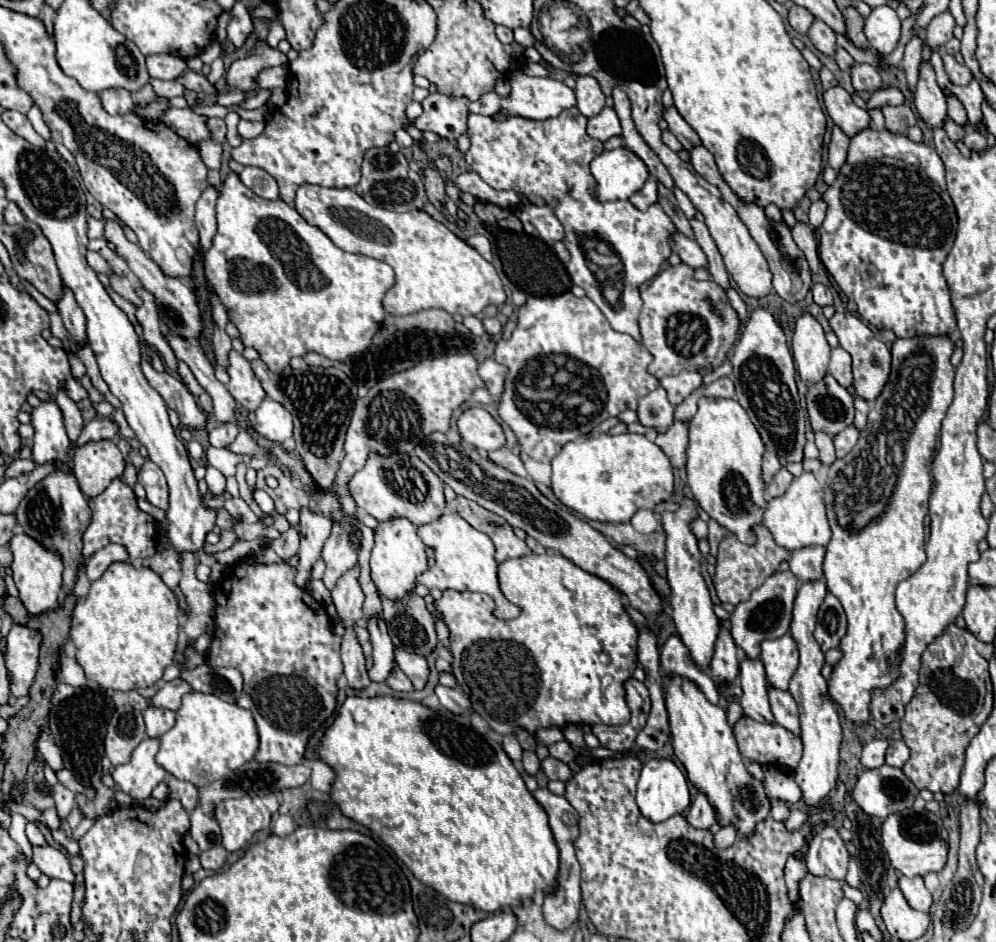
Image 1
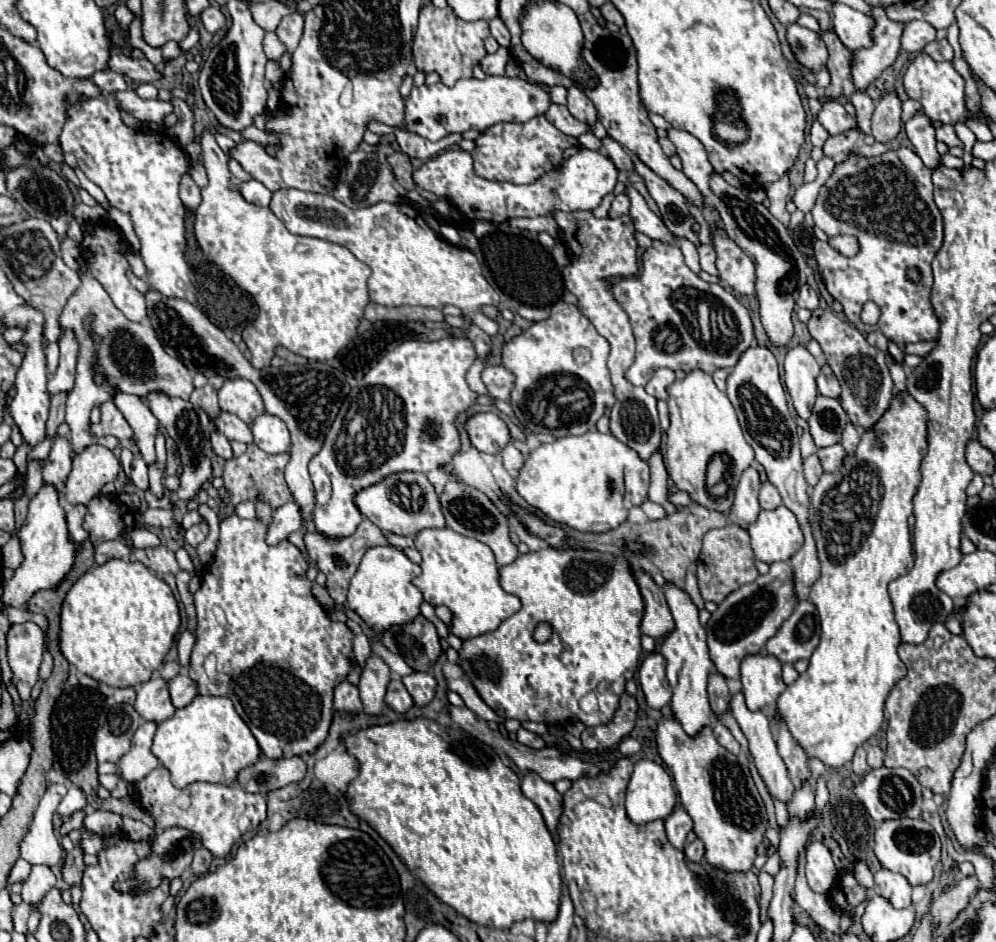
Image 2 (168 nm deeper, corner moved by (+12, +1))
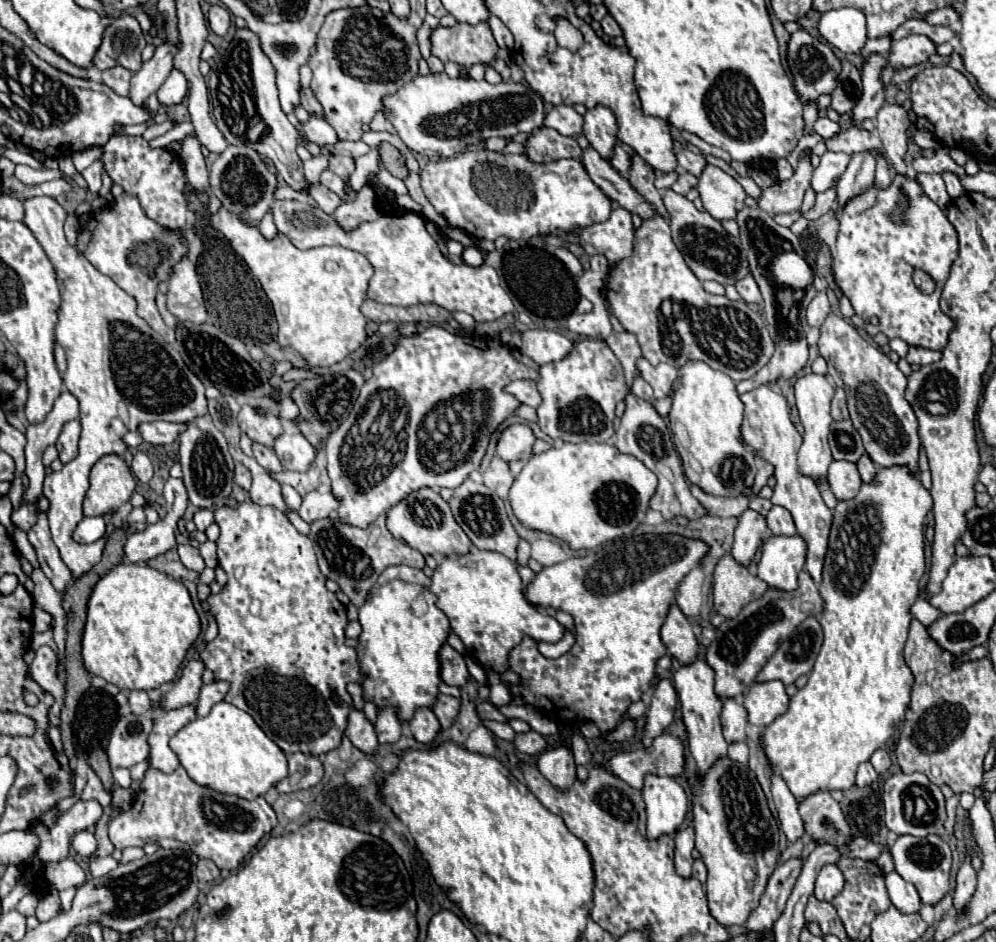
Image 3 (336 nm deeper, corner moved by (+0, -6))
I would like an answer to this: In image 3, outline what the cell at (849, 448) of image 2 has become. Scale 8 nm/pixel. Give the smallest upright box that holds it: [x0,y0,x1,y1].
[857,453,877,483]

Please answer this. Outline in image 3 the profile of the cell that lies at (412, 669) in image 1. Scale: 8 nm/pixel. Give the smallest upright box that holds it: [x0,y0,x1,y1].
[431,693,459,729]

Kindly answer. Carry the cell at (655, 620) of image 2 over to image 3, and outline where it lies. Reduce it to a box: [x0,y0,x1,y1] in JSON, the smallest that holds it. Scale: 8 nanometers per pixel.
[661,603,699,663]

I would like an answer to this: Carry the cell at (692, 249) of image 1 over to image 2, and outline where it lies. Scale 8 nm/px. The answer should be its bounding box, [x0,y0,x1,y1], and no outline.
[625,186,675,244]

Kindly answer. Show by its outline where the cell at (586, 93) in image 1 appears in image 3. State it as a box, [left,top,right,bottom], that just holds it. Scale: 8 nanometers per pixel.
[583,105,617,159]

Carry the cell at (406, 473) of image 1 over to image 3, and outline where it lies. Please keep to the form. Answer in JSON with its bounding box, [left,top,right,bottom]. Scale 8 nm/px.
[387,487,471,557]

